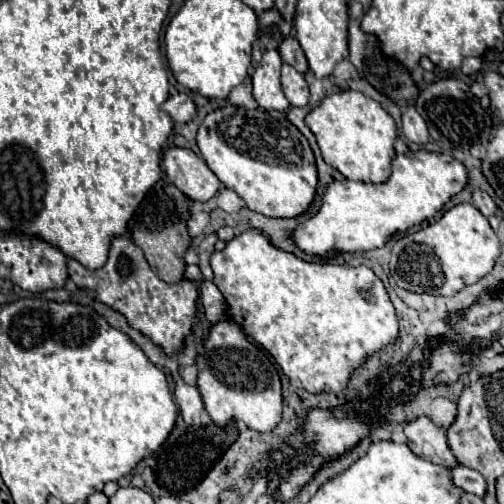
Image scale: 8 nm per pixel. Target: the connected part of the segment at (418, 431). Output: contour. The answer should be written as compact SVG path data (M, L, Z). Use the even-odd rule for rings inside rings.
M416 418L414 422L408 422L404 426L404 434L408 438L408 448L412 448L412 452L428 462L452 468L456 466L456 458L448 448L446 442L446 434L436 430L436 426L426 418Z

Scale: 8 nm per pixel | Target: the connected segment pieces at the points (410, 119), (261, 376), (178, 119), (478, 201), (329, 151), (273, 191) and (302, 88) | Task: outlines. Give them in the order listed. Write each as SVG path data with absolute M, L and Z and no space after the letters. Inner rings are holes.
M412 104L406 106L406 110L402 112L402 130L404 130L404 136L416 144L426 144L430 140L426 122Z
M224 320L214 324L210 338L204 344L204 354L196 358L196 364L200 368L198 382L196 382L198 390L204 398L204 406L210 418L218 426L228 424L230 420L242 420L248 428L256 432L270 432L282 420L282 386L280 386L280 376L278 376L274 358L260 344L252 342L234 322Z
M174 94L174 96L170 96L170 98L162 104L162 110L168 112L176 124L190 122L190 120L196 116L194 100L192 100L188 94Z
M474 191L472 195L472 202L486 218L489 218L496 212L497 206L495 202L487 193L483 191Z
M354 90L328 94L314 110L308 112L306 124L318 140L324 162L348 180L382 184L392 174L392 160L396 156L396 122L372 98Z
M236 106L220 108L204 118L204 122L198 128L198 148L202 152L204 162L210 166L210 170L220 178L220 182L228 188L232 188L250 210L260 212L268 218L296 218L304 214L316 196L318 186L318 168L314 160L314 152L304 138L304 134L288 122L286 116L270 114L266 110L246 110Z
M290 64L282 66L282 88L290 102L290 106L306 106L310 100L308 84L300 72L296 72Z

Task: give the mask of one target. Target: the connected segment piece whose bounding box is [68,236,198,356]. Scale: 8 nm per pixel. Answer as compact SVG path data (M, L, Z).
M128 236L112 240L108 262L94 272L86 270L76 260L68 260L68 276L92 300L104 302L112 310L120 312L132 328L148 336L168 356L174 356L184 348L184 338L190 334L192 320L196 316L198 286L186 278L176 284L160 280L144 260L144 252L140 252L140 248L132 244Z

